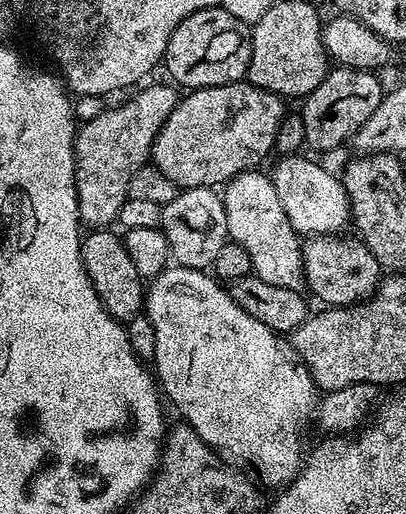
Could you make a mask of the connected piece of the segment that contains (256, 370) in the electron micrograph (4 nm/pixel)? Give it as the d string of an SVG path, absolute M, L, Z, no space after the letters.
M172 264L163 269L156 277L150 278L149 284L145 289L145 316L149 323L153 323L153 332L157 335L157 347L153 358L153 373L157 378L157 384L165 394L166 400L175 404L175 409L180 413L182 420L190 425L193 431L215 454L232 466L248 465L251 469L259 472L260 486L268 485L272 491L278 491L283 486L288 485L294 477L299 474L300 469L305 464L305 453L303 457L303 436L307 433L307 424L312 424L317 408L317 386L311 377L311 373L305 368L299 356L288 340L280 334L274 333L265 323L258 319L253 319L249 311L242 309L239 304L232 299L230 292L210 272L201 269L187 269L178 264Z

